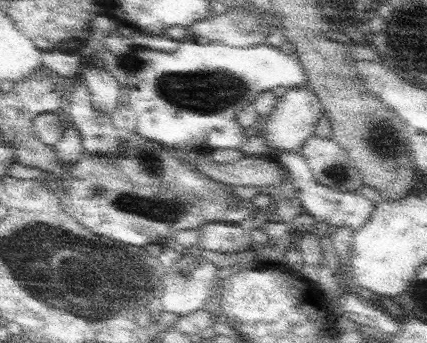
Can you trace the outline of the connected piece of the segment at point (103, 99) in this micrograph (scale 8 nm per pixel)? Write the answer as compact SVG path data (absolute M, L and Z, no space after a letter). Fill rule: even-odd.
M89 61L85 63L80 76L88 85L91 103L97 111L112 114L121 106L119 82L108 70L99 68Z

